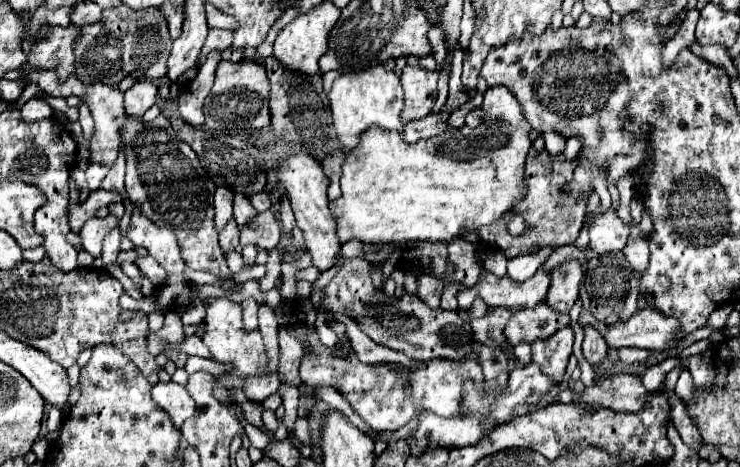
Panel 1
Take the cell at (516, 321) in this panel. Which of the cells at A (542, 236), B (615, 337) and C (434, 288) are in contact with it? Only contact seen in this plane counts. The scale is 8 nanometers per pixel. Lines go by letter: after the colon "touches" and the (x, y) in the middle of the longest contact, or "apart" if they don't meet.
A: apart
B: apart
C: apart

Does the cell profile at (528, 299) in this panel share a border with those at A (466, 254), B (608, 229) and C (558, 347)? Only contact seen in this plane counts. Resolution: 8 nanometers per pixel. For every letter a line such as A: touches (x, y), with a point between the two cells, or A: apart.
A: touches (475, 282)
B: apart
C: apart

